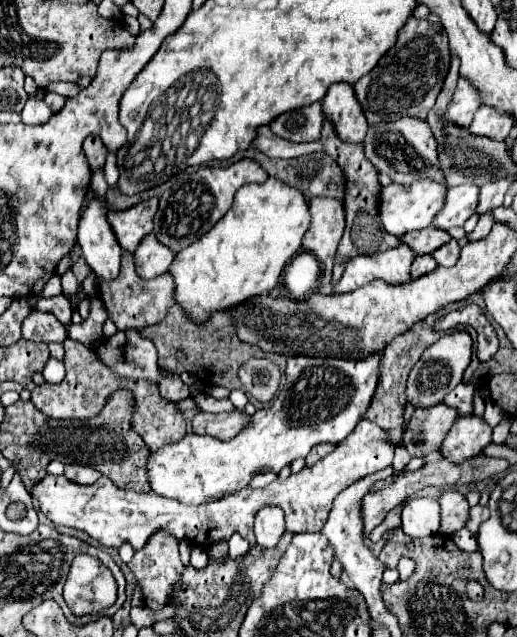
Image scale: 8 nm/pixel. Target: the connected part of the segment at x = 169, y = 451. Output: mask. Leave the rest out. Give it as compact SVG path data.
M382 352L374 354L374 358L366 360L340 360L340 358L312 358L312 356L292 356L286 366L286 384L278 392L276 400L268 406L268 410L258 410L252 416L252 426L248 426L242 434L232 438L230 442L220 442L210 436L186 434L182 440L174 444L166 444L160 450L154 450L146 462L148 484L150 490L164 498L174 498L182 504L206 504L218 500L226 494L234 494L250 484L256 474L262 472L280 472L286 464L296 458L306 458L312 446L320 442L342 442L354 426L362 420L366 406L370 406L370 398L378 386L378 362Z

